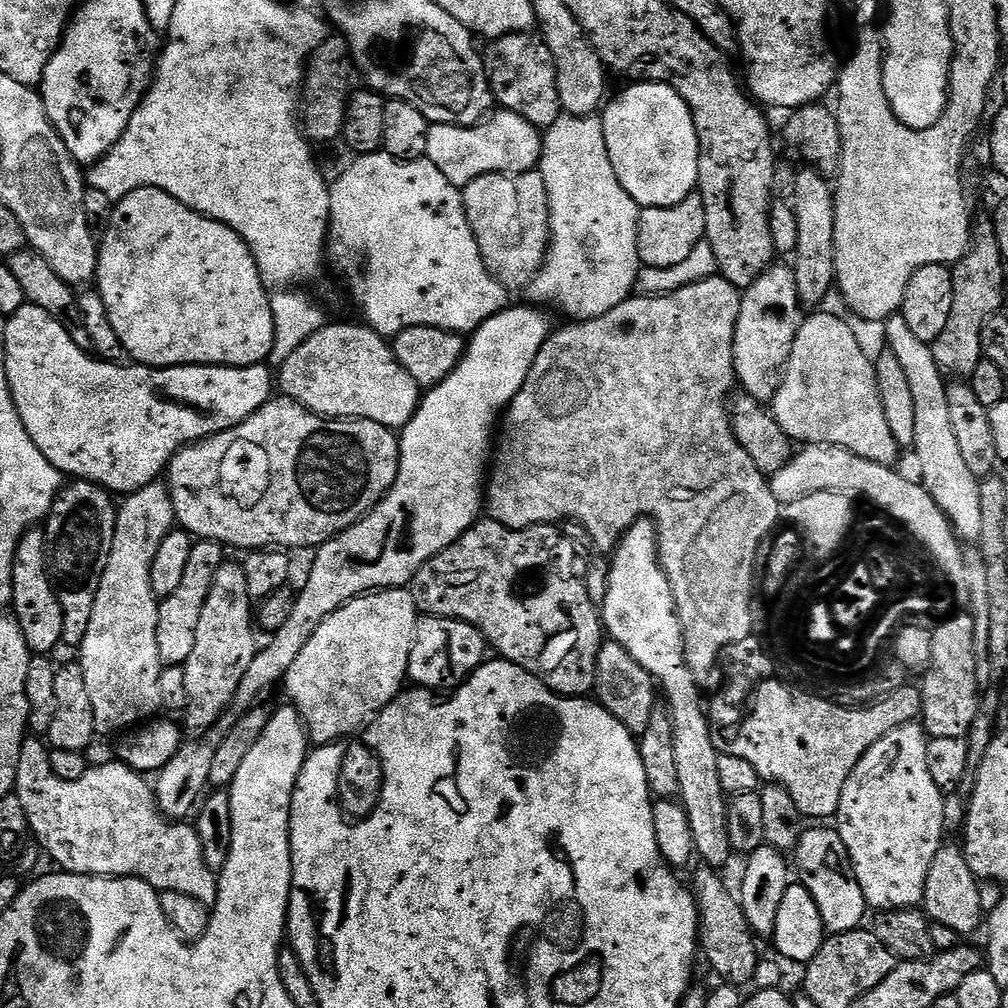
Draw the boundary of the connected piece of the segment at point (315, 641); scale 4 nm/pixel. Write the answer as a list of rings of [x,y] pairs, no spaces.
[[[390,588],[357,596],[349,604],[343,604],[338,611],[330,614],[330,618],[326,618],[326,622],[322,622],[322,626],[314,630],[314,638],[310,638],[310,642],[302,646],[302,654],[294,658],[294,666],[290,666],[290,670],[282,678],[282,685],[284,684],[292,699],[291,707],[298,713],[306,729],[307,739],[313,745],[344,742],[347,741],[347,736],[352,736],[355,732],[356,735],[363,733],[376,719],[376,715],[395,696],[400,695],[408,680],[408,663],[417,619],[418,609],[411,591]]]

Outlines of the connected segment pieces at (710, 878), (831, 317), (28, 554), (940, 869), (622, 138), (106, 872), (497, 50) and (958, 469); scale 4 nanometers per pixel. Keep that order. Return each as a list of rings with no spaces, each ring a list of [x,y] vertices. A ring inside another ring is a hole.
[[[700,866],[694,878],[690,880],[690,891],[696,900],[696,909],[700,912],[700,948],[709,966],[719,977],[721,983],[732,987],[744,988],[752,984],[757,964],[761,959],[756,946],[757,939],[746,922],[745,912],[739,899],[728,890],[720,874],[713,868]]]
[[[816,310],[812,317],[801,323],[798,334],[794,338],[794,350],[790,350],[790,362],[784,371],[782,386],[778,394],[770,401],[770,411],[776,417],[778,426],[789,434],[796,431],[795,439],[801,445],[826,444],[830,448],[845,448],[850,454],[858,454],[858,458],[866,458],[870,462],[895,465],[896,459],[902,455],[898,442],[894,442],[894,434],[890,434],[890,425],[886,423],[886,414],[882,410],[882,398],[878,394],[878,378],[873,357],[864,353],[858,337],[844,320],[839,320],[832,312]],[[788,396],[796,403],[796,412],[784,413],[788,408]]]
[[[29,528],[28,533],[18,542],[18,550],[14,554],[14,570],[12,571],[12,602],[18,626],[22,626],[22,634],[26,636],[26,646],[34,654],[52,654],[62,644],[62,606],[52,588],[52,579],[48,577],[48,551],[44,528]]]
[[[951,842],[945,843],[938,850],[938,854],[934,854],[934,862],[926,878],[923,911],[933,924],[950,926],[950,930],[954,930],[957,937],[968,938],[971,932],[976,932],[979,928],[981,931],[986,920],[979,893],[981,885],[981,881],[977,880],[966,862],[963,847],[956,845],[955,848]]]
[[[632,82],[629,85],[625,92],[618,93],[616,97],[613,95],[602,112],[610,166],[614,166],[614,174],[618,174],[618,182],[622,182],[624,189],[635,198],[641,209],[678,206],[678,202],[693,195],[698,188],[696,179],[700,143],[698,134],[694,130],[692,112],[688,109],[688,103],[669,84]]]
[[[40,738],[25,739],[22,754],[18,754],[18,774],[14,794],[26,810],[31,835],[48,851],[57,869],[76,876],[137,876],[157,892],[190,894],[209,906],[218,898],[220,882],[217,873],[206,866],[202,842],[195,827],[188,822],[173,822],[161,812],[153,785],[141,773],[119,762],[89,767],[88,774],[78,782],[66,782],[54,774],[48,757],[49,749]]]
[[[531,31],[499,36],[483,53],[484,69],[492,87],[495,103],[501,109],[526,118],[535,128],[546,130],[562,115],[558,78],[550,46],[544,37]]]
[[[903,314],[888,317],[883,325],[884,336],[888,339],[887,351],[898,358],[906,378],[910,382],[910,391],[914,398],[915,433],[912,448],[920,459],[919,479],[924,489],[938,502],[952,523],[952,529],[961,541],[979,541],[982,534],[982,510],[978,499],[980,480],[970,474],[966,461],[962,458],[962,449],[958,447],[958,437],[954,435],[954,426],[950,423],[950,406],[946,403],[945,373],[941,372],[938,362],[934,362],[932,345],[922,342],[910,331]]]

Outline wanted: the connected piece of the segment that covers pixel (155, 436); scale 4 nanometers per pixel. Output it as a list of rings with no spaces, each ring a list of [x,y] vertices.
[[[25,303],[18,314],[7,317],[6,320],[6,378],[14,398],[14,406],[18,406],[18,414],[22,418],[22,426],[26,426],[26,434],[34,438],[34,446],[46,454],[46,458],[61,474],[76,480],[88,480],[91,484],[97,484],[107,488],[113,494],[131,494],[140,488],[145,488],[147,484],[157,483],[165,475],[166,469],[172,463],[177,452],[181,452],[190,444],[195,444],[198,440],[204,440],[207,436],[217,436],[220,432],[230,430],[246,418],[250,418],[257,412],[267,400],[274,396],[274,372],[271,367],[264,364],[255,364],[245,368],[221,368],[218,364],[179,364],[173,368],[150,368],[147,364],[137,364],[135,362],[109,362],[101,360],[95,355],[89,354],[85,349],[79,348],[70,338],[70,334],[46,310],[38,306]]]

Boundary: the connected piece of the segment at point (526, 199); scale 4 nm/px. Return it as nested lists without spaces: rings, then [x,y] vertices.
[[[539,171],[523,172],[517,176],[486,174],[463,185],[466,218],[474,230],[478,250],[486,262],[486,270],[509,290],[524,290],[540,273],[547,258],[551,226],[548,218],[546,182]]]

